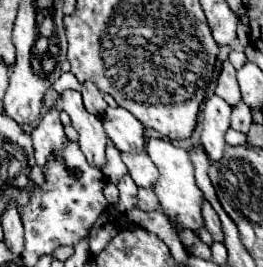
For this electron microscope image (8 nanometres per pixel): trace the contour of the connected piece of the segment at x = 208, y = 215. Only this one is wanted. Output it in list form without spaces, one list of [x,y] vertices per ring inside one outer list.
[[[203,201],[201,211],[203,211],[203,225],[205,225],[205,229],[211,233],[211,237],[213,237],[215,241],[223,241],[221,221],[219,221],[219,217],[217,217],[215,209],[213,209],[213,207],[211,207],[207,201]]]

